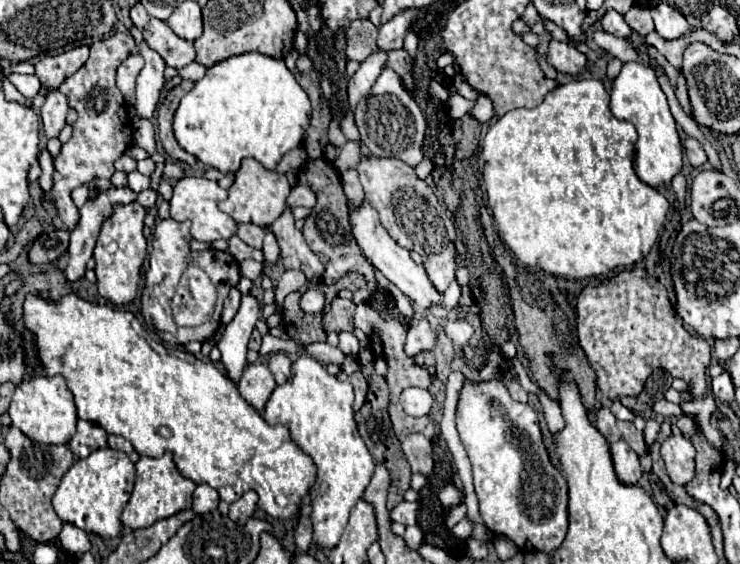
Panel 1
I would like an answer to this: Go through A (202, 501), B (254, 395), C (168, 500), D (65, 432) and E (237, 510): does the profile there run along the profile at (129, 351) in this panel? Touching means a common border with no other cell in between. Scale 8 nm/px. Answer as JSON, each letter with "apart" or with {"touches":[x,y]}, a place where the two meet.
{"A":{"touches":[212,488]},"B":{"touches":[245,400]},"C":{"touches":[174,463]},"D":{"touches":[68,388]},"E":{"touches":[245,492]}}

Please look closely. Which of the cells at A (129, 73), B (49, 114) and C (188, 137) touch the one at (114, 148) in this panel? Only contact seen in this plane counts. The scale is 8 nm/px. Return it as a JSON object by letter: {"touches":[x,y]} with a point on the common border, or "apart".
{"A":{"touches":[116,83]},"B":{"touches":[66,96]},"C":"apart"}

